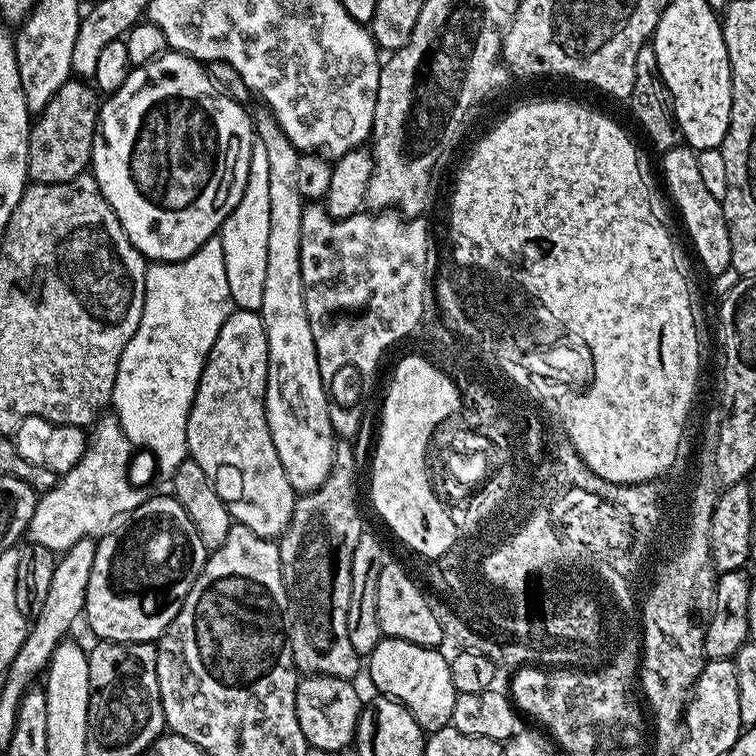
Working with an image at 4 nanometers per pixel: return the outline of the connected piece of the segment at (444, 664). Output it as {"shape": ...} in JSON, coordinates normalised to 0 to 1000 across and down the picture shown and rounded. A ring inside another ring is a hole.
{"shape":[[[504,844],[484,869],[484,894],[492,898],[504,922],[524,926],[553,955],[562,970],[578,968],[598,956],[601,929],[606,919],[595,897],[594,869],[575,857],[560,857],[548,849]]]}

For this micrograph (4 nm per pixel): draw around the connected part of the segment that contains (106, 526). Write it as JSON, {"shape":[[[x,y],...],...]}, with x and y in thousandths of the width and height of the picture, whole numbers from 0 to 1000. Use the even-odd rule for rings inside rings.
{"shape":[[[152,548],[134,549],[116,577],[116,591],[93,623],[74,636],[74,644],[49,660],[45,685],[37,692],[36,713],[63,725],[70,733],[85,730],[98,717],[131,712],[147,704],[155,692],[193,660],[193,651],[169,636],[169,612],[177,590],[159,567]]]}

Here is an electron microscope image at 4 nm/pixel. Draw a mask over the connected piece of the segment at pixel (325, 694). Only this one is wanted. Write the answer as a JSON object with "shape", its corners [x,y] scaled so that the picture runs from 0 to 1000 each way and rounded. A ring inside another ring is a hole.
{"shape":[[[403,893],[392,906],[392,943],[394,960],[405,976],[409,991],[419,989],[444,997],[454,989],[464,991],[471,976],[471,962],[476,954],[479,927],[471,917],[466,899],[440,894]]]}

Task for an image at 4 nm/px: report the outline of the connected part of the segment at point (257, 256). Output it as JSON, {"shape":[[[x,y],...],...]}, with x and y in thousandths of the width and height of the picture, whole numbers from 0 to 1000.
{"shape":[[[335,181],[332,190],[331,234],[320,266],[306,280],[291,302],[291,319],[298,337],[299,368],[308,403],[316,411],[343,411],[351,382],[353,327],[357,315],[357,230],[352,193],[344,181]]]}

